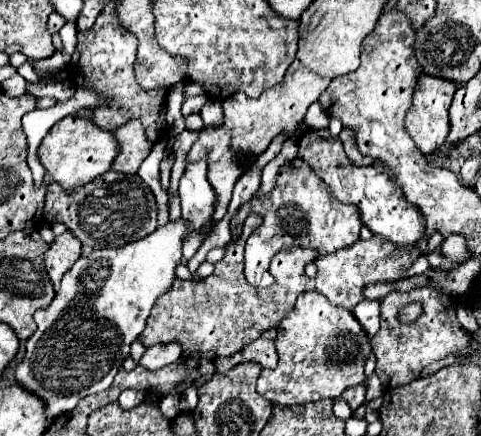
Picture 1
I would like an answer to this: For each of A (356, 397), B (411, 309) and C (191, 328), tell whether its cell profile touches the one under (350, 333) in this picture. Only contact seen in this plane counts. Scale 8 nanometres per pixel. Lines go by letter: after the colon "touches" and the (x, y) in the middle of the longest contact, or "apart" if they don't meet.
A: touches (351, 386)
B: apart
C: touches (293, 306)

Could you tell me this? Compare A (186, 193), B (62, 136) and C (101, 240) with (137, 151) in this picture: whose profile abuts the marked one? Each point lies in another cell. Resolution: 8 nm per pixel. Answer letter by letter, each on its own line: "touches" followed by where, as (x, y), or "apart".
A: apart
B: touches (119, 147)
C: touches (123, 171)

